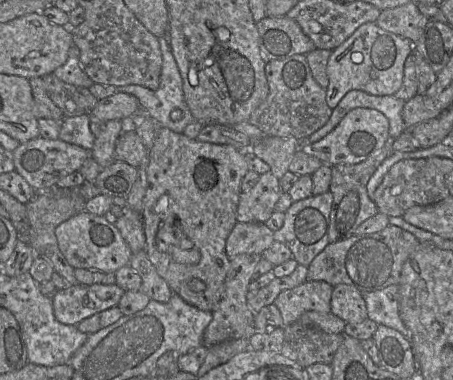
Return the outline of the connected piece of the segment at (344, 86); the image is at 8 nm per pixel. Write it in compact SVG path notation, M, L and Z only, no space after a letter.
M375 22L362 24L331 52L326 69L328 107L334 109L351 90L360 90L375 96L394 95L402 85L404 63L411 55L413 45L409 40L381 29Z

